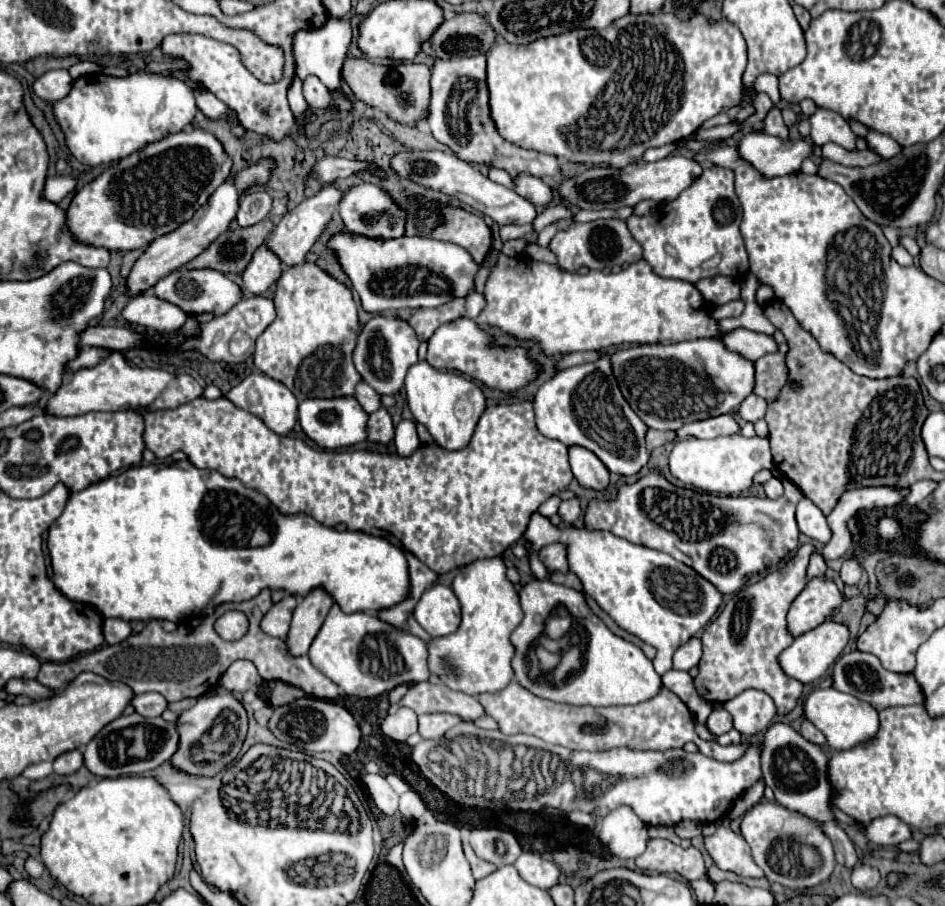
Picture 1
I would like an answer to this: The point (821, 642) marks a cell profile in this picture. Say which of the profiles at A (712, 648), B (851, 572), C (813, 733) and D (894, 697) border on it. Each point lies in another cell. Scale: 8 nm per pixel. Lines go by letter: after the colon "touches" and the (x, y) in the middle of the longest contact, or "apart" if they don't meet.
A: touches (782, 669)
B: apart
C: apart
D: touches (834, 662)

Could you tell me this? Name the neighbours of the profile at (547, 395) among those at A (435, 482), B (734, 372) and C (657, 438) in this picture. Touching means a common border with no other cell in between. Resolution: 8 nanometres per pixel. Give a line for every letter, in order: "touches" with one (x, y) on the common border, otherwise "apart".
A: touches (541, 432)
B: touches (622, 393)
C: touches (645, 440)

